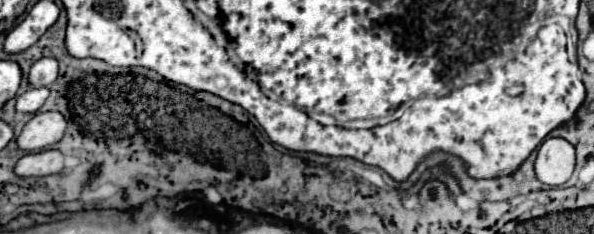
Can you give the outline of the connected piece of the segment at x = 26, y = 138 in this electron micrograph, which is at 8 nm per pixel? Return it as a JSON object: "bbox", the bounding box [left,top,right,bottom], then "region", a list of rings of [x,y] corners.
{"bbox":[16,112,66,150],"region":[[[38,112],[24,126],[16,144],[20,150],[42,150],[56,144],[66,130],[66,120],[58,112]]]}

